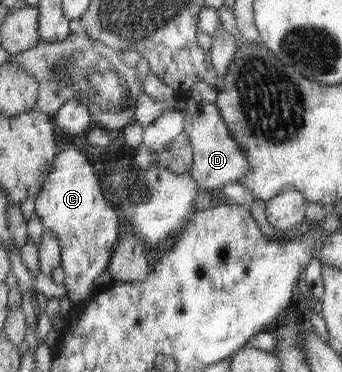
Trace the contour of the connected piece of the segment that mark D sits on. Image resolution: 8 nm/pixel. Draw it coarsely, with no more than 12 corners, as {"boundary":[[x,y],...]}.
{"boundary":[[216,102],[185,105],[192,176],[217,192],[252,172]]}

